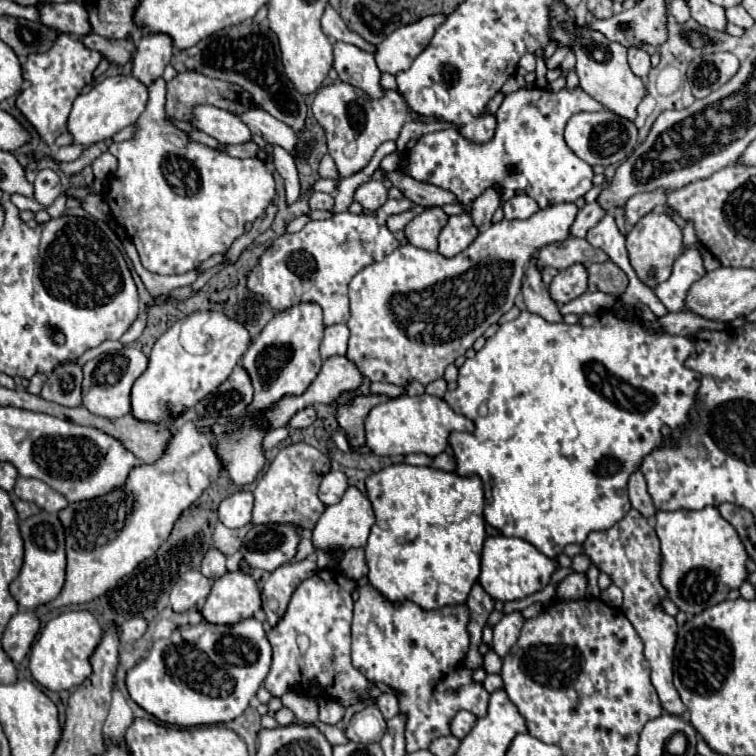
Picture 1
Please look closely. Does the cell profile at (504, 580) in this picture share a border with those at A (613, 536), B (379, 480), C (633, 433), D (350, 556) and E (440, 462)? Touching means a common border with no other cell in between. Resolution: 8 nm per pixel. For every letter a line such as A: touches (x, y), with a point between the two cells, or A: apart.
A: apart
B: touches (481, 559)
C: touches (530, 543)
D: apart
E: apart

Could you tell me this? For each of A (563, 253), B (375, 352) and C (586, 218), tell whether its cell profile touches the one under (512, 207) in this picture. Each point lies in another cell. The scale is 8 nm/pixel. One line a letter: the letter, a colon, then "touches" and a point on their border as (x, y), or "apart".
A: apart
B: touches (521, 219)
C: apart

